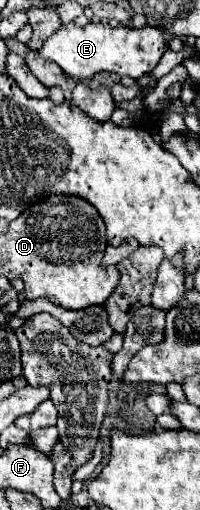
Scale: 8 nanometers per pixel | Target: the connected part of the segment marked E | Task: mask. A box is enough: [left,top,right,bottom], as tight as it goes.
[39,23,167,81]

